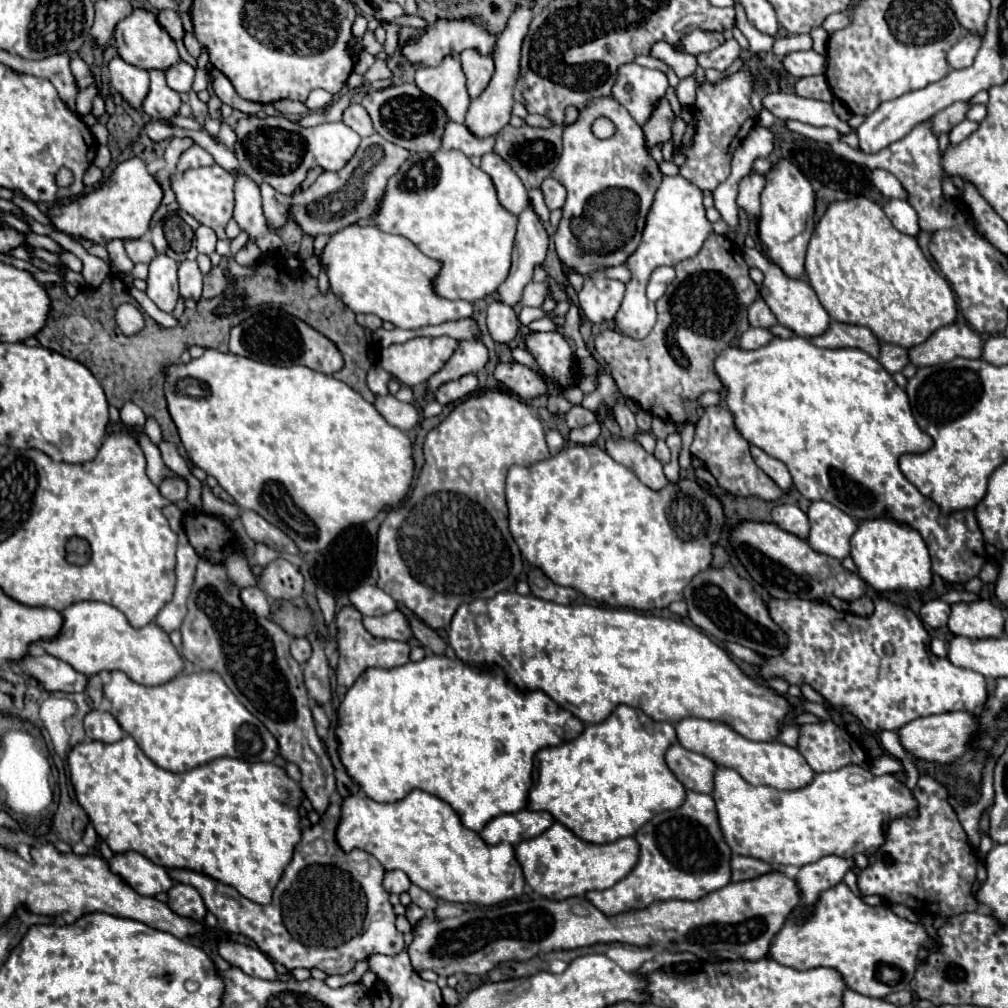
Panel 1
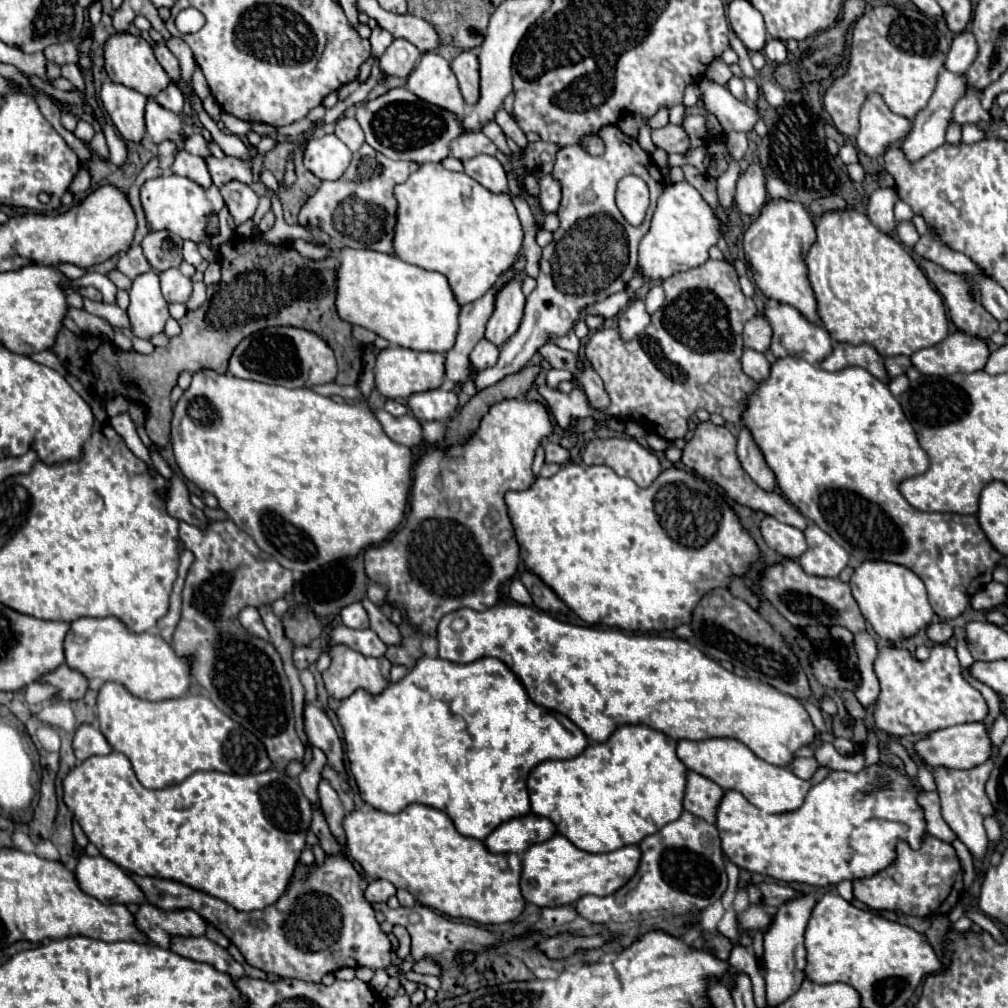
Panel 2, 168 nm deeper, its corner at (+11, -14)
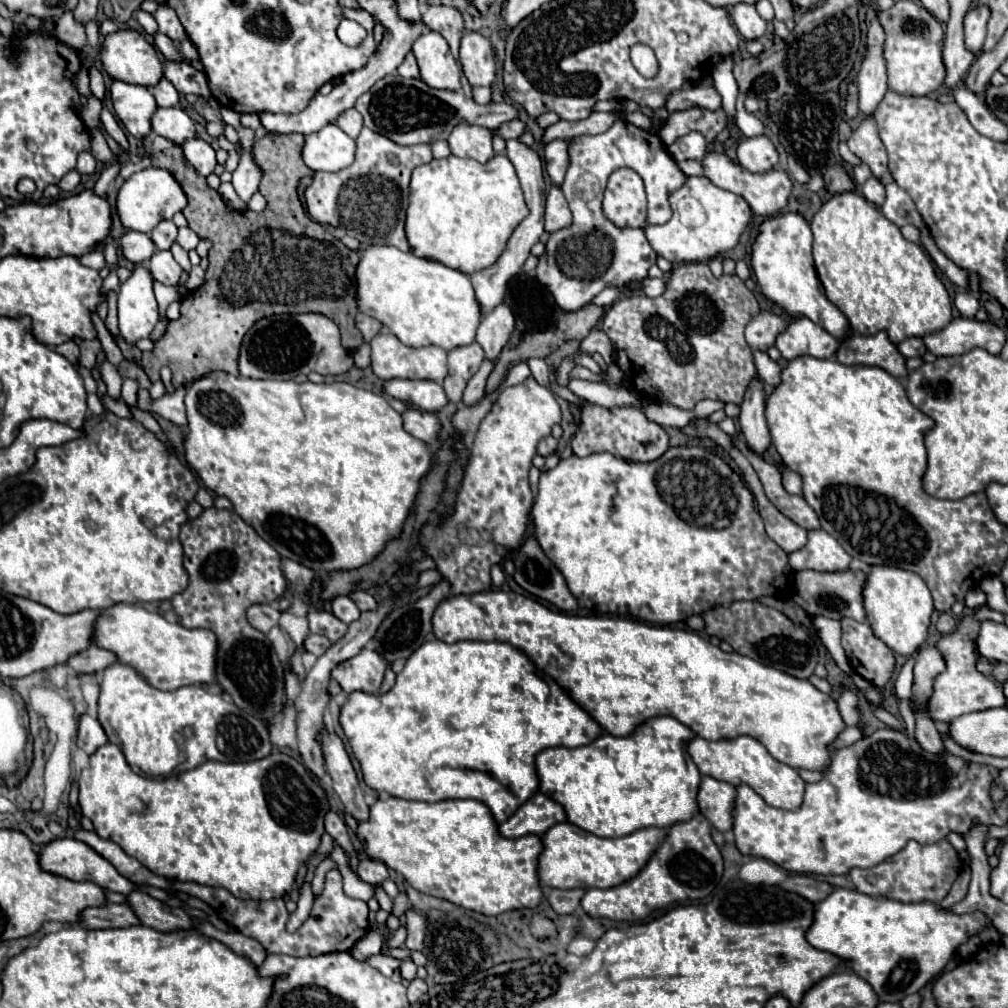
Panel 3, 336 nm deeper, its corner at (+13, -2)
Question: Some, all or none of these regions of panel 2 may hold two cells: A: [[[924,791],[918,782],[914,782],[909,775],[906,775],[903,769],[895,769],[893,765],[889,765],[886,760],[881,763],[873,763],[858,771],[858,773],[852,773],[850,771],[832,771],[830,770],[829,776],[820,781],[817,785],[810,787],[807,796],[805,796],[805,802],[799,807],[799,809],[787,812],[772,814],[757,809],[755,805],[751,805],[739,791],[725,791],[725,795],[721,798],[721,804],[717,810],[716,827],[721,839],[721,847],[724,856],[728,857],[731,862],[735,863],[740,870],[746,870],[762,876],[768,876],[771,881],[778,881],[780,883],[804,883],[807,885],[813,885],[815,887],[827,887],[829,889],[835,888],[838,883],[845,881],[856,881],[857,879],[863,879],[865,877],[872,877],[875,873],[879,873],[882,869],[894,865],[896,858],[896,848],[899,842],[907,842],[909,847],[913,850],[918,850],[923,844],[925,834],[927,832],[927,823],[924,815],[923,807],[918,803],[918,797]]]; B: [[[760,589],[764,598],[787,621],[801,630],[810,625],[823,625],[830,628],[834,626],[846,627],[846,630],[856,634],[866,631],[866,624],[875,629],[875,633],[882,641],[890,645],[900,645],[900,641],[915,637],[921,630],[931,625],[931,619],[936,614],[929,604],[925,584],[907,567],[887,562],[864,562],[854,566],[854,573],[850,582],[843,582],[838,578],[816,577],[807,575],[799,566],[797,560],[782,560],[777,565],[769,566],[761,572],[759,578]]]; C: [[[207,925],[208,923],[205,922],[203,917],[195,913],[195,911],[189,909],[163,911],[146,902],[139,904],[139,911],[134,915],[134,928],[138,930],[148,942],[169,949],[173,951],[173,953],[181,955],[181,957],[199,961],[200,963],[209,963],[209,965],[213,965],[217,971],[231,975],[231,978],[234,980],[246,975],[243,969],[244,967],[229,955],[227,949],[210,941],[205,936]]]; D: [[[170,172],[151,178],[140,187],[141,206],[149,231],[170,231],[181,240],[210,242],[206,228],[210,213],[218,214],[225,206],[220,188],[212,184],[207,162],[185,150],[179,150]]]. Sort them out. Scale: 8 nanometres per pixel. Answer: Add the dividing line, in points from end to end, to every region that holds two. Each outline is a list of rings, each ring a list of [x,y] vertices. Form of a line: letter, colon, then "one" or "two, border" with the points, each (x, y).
A: one
B: two, border (850, 582), (852, 596), (867, 623)
C: two, border (204, 935), (174, 935), (169, 940), (169, 948)
D: two, border (170, 172), (186, 176), (204, 188), (211, 184)

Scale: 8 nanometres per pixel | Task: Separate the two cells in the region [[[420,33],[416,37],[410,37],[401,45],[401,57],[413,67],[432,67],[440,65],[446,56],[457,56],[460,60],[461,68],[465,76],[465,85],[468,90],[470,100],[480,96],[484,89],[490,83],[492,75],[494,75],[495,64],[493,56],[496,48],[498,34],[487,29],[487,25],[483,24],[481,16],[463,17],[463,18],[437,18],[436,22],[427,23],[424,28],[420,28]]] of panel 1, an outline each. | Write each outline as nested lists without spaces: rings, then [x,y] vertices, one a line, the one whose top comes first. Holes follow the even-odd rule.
[[[481,16],[463,18],[437,18],[436,22],[427,23],[420,28],[416,37],[410,37],[401,45],[401,57],[413,67],[432,67],[440,65],[446,56],[460,56],[465,49],[472,49],[480,55],[493,57],[498,34],[487,29]]]
[[[465,49],[458,56],[465,76],[465,85],[470,100],[480,96],[494,75],[493,57],[480,55],[475,50]]]

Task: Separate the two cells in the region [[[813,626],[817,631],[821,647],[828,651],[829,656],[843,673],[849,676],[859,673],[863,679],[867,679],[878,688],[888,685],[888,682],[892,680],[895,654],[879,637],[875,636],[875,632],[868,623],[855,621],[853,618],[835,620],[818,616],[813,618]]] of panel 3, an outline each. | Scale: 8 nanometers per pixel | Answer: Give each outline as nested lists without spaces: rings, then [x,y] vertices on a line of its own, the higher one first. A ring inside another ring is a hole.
[[[818,616],[813,618],[813,626],[817,631],[821,647],[828,651],[829,656],[832,657],[843,673],[852,676],[855,671],[852,670],[849,659],[842,647],[842,625],[840,620]]]
[[[853,618],[840,620],[842,625],[842,647],[851,668],[873,686],[881,688],[892,680],[896,658],[866,622]]]

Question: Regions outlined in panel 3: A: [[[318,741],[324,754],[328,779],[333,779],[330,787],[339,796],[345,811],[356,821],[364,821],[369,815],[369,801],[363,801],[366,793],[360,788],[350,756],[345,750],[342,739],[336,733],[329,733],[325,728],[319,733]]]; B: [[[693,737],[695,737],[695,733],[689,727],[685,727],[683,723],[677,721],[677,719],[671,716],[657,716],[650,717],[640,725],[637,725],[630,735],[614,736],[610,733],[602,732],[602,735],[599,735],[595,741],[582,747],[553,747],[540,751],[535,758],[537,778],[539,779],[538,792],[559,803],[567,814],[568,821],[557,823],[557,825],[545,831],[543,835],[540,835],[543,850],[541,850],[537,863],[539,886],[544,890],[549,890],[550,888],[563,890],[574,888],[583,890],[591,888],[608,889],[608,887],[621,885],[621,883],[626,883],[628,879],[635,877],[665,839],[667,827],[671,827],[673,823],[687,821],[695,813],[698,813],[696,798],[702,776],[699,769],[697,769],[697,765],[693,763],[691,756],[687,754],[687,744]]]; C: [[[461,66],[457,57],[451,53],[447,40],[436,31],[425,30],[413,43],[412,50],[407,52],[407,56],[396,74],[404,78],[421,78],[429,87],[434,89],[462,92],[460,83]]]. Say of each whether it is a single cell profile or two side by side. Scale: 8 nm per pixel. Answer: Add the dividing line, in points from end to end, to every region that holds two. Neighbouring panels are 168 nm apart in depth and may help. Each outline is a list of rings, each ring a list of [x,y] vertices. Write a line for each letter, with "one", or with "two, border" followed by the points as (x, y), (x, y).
A: one
B: two, border (568, 819), (580, 828), (602, 837), (622, 836), (639, 828), (649, 826), (665, 830)
C: two, border (413, 50), (416, 64), (420, 77)

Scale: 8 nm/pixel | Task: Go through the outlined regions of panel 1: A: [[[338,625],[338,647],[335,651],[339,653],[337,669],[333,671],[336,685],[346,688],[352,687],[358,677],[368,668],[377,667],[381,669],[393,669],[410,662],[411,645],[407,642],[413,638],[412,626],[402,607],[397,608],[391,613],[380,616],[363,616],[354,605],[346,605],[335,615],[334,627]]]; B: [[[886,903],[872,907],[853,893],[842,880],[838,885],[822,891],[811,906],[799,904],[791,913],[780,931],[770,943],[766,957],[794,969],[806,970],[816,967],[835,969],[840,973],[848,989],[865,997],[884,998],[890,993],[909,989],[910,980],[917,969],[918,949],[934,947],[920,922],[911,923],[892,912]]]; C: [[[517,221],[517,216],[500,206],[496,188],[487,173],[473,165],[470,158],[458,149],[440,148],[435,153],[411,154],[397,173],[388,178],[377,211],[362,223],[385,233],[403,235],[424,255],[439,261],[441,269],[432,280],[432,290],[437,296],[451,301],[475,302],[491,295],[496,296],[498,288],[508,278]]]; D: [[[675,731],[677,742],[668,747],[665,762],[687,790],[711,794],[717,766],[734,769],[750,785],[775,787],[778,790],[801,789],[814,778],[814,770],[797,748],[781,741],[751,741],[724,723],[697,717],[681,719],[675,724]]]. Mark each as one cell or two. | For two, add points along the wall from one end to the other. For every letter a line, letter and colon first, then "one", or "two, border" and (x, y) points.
A: two, border (363, 616), (362, 623), (375, 636), (406, 642)
B: one
C: one
D: two, border (677, 742), (689, 750), (704, 754), (716, 766)

